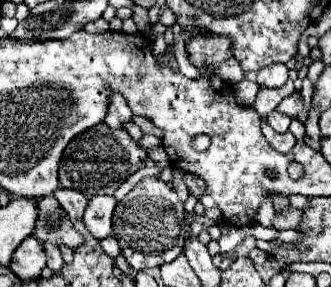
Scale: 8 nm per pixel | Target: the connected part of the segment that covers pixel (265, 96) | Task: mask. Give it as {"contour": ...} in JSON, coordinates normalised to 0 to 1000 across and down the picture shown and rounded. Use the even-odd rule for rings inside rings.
{"contour":[[[870,279],[852,307],[804,307],[804,300],[785,300],[779,328],[773,328],[773,355],[767,355],[767,383],[785,397],[785,404],[804,404],[816,397],[852,341],[864,341],[870,328],[888,321],[888,286]]]}

